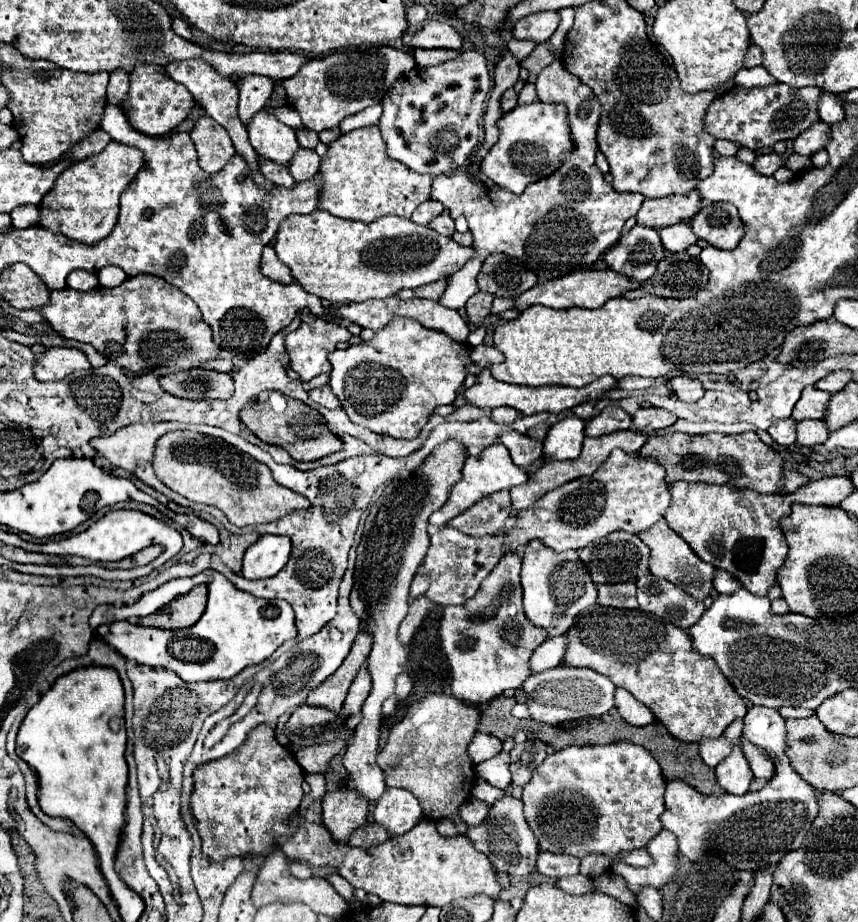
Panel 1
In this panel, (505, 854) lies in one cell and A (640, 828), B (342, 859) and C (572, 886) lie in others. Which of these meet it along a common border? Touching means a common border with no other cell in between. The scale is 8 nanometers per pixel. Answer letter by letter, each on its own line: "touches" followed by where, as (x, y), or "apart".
A: touches (528, 825)
B: touches (482, 852)
C: apart

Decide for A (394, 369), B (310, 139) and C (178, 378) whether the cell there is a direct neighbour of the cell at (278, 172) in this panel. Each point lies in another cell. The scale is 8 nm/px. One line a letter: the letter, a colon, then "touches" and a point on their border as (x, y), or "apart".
A: apart
B: apart
C: apart

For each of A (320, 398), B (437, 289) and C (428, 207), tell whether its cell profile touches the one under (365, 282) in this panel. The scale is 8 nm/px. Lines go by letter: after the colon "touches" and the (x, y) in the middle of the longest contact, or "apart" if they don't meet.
A: apart
B: touches (421, 286)
C: touches (418, 223)

